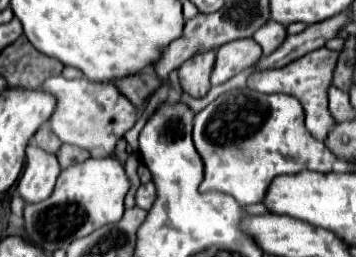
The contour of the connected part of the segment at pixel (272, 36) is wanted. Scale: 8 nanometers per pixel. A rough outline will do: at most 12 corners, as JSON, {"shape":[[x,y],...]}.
{"shape":[[275,20],[263,24],[255,34],[263,54],[271,54],[287,36]]}

